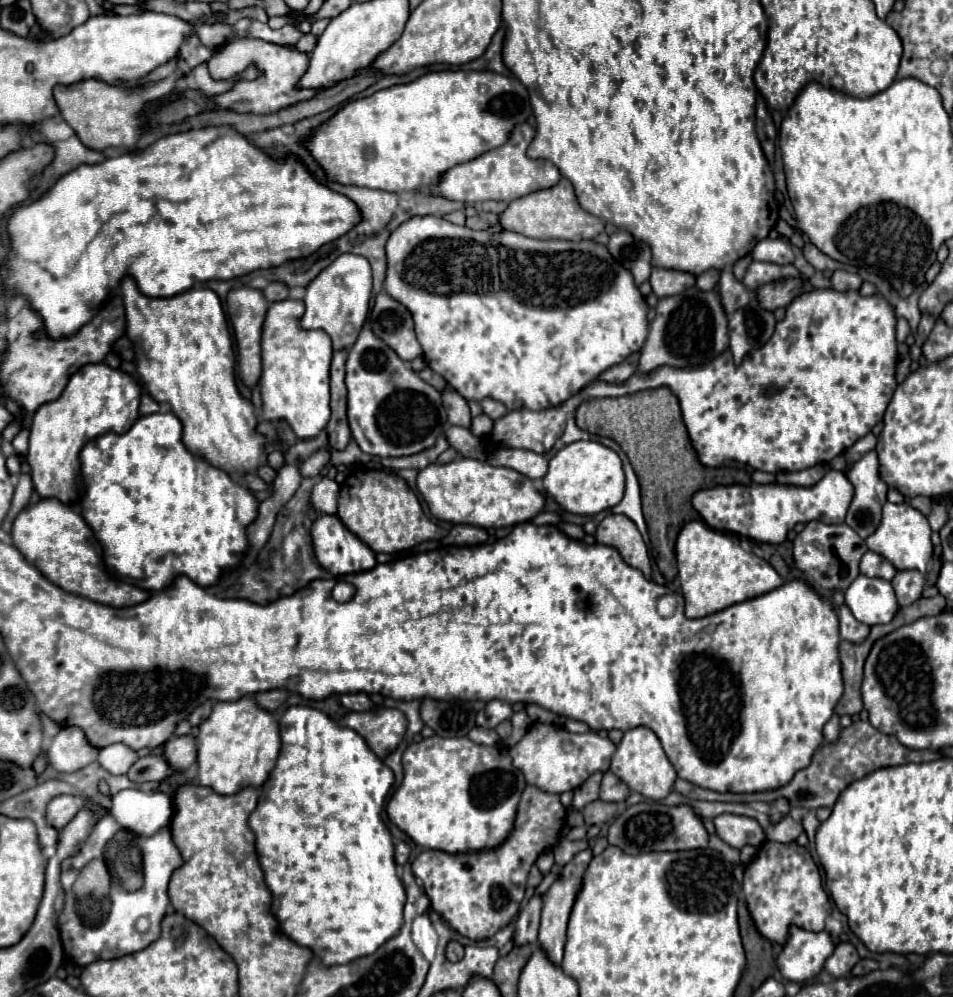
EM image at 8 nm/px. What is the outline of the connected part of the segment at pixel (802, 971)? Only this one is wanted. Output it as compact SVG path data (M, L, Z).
M791 927L791 937L787 939L777 965L787 981L809 981L823 969L827 957L833 953L833 941L827 931L805 931Z

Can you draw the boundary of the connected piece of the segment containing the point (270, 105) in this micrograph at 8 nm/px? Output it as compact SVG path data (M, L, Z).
M243 37L243 39L231 39L225 45L221 45L205 63L209 67L209 73L213 79L235 79L239 73L243 73L249 65L255 65L261 75L253 81L239 79L233 83L233 87L221 95L209 97L209 101L215 105L217 111L221 109L231 109L235 113L255 113L255 115L271 115L277 113L289 105L295 105L299 101L309 101L323 89L303 89L299 87L299 79L307 71L309 65L309 55L299 53L295 45L279 45L279 43L269 43L263 39L253 39L253 37Z

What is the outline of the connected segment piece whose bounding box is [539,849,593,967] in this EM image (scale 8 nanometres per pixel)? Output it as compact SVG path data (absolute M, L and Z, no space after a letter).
M585 849L581 853L577 853L561 871L561 877L549 887L549 891L543 895L543 913L541 913L541 927L539 927L539 945L541 949L545 951L547 959L553 963L553 965L561 965L561 959L563 959L563 947L565 947L565 931L567 931L567 921L569 921L569 913L571 913L571 907L575 903L575 897L579 893L579 887L581 887L581 875L585 873L589 861L591 861L593 853L591 849Z

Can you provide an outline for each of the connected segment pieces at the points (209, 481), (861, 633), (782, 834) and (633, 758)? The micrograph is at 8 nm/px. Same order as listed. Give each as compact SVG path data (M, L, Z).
M151 413L151 415L143 415L137 419L137 423L123 435L117 435L117 433L105 433L105 435L99 435L97 439L91 439L87 441L87 445L81 449L79 453L79 461L81 461L81 479L83 479L83 485L85 487L85 493L81 497L81 507L83 507L83 519L87 521L87 525L91 527L95 539L99 541L101 549L103 549L103 563L107 567L109 573L137 585L139 589L145 589L145 591L159 591L159 589L165 589L171 579L175 579L177 575L187 575L191 581L195 581L197 585L201 587L213 587L221 577L223 573L227 573L229 569L235 569L245 551L247 551L247 537L245 537L245 527L255 521L257 517L257 499L253 497L253 493L249 489L245 489L243 485L237 485L225 471L209 465L207 461L203 461L201 457L193 455L181 441L181 421L173 415L173 413Z
M841 605L839 621L841 621L841 639L845 639L845 641L861 643L869 633L869 627L863 625L861 621L857 621L847 605Z
M781 819L779 823L773 825L773 829L767 833L769 841L779 841L779 843L791 843L803 833L803 827L795 819Z
M635 727L635 729L629 729L617 751L613 753L613 761L611 761L611 771L623 781L627 783L627 787L631 791L637 791L641 793L643 797L647 799L653 799L653 801L661 801L663 797L667 797L671 791L673 791L673 783L677 779L677 771L675 767L669 763L663 747L661 747L661 741L657 739L657 735L647 729L647 727Z

